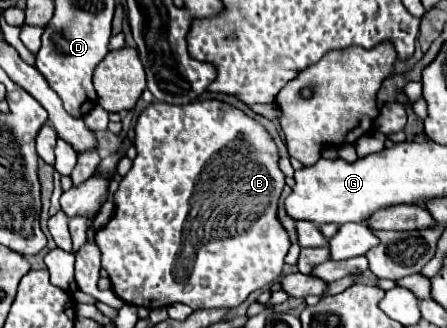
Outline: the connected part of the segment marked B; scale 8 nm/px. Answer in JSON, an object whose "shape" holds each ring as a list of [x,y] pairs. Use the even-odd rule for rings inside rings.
{"shape":[[[204,99],[204,101],[194,101],[188,105],[170,105],[170,103],[160,103],[154,101],[150,103],[146,109],[142,109],[136,127],[134,127],[134,147],[138,151],[132,169],[128,171],[128,175],[120,181],[116,193],[114,193],[114,215],[110,217],[110,221],[98,229],[96,233],[96,245],[102,251],[102,269],[108,271],[108,277],[112,281],[112,291],[126,303],[136,305],[136,307],[146,307],[146,309],[158,309],[158,307],[168,307],[174,303],[184,303],[190,305],[192,309],[210,309],[210,307],[238,307],[242,301],[248,299],[248,295],[252,291],[264,289],[266,285],[274,283],[284,267],[284,257],[290,249],[290,237],[288,231],[284,229],[284,225],[278,219],[278,199],[282,195],[282,189],[286,185],[286,177],[278,167],[280,155],[278,155],[278,147],[274,143],[274,137],[266,131],[266,127],[262,123],[258,123],[256,119],[252,119],[250,115],[246,115],[242,109],[226,103],[226,101],[218,101],[218,99]],[[230,205],[256,205],[252,209],[256,211],[246,211],[246,213],[232,213],[232,209],[228,209]]]}

